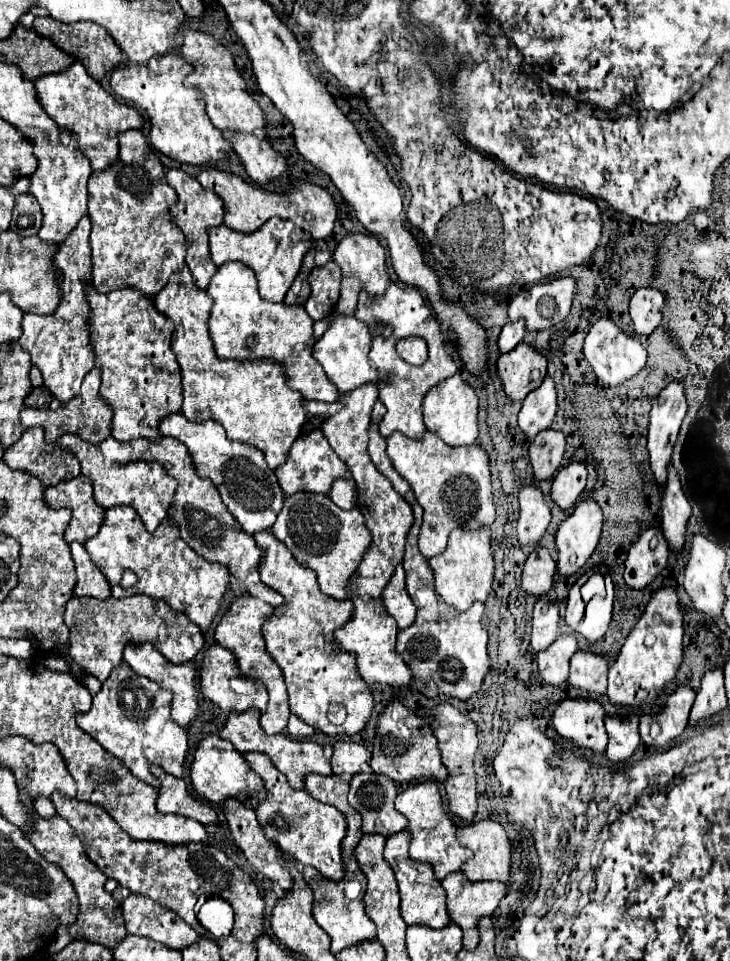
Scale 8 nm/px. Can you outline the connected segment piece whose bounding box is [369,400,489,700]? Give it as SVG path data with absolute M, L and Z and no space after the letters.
M375 402L371 410L371 426L369 426L369 456L377 470L393 484L393 488L411 504L415 522L409 530L407 536L407 546L405 546L405 556L403 556L403 568L405 568L405 582L407 582L407 592L417 606L417 618L409 628L399 630L397 634L397 652L403 658L403 662L411 668L413 672L413 684L415 688L425 694L427 698L435 698L439 694L453 696L459 700L467 700L475 692L479 692L483 678L489 670L489 656L487 656L487 632L481 628L481 616L483 616L483 602L475 602L469 610L459 612L453 606L445 604L433 586L433 572L427 564L427 560L421 556L418 548L419 528L421 528L421 516L423 508L417 504L415 494L407 480L403 480L397 470L393 468L387 452L385 452L385 438L379 434L377 420L385 414L383 402Z

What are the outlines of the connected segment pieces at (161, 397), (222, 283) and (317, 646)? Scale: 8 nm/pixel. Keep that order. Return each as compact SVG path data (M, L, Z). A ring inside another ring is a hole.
M85 284L87 304L89 304L89 336L91 348L95 354L95 368L101 370L101 398L111 406L111 436L119 442L133 442L137 438L161 440L161 432L157 432L157 420L161 416L169 416L181 410L183 392L181 392L181 372L177 372L177 360L171 350L171 334L173 322L167 316L161 316L153 308L153 300L141 296L139 292L115 290L109 294L97 292L91 284Z
M227 262L219 266L217 274L207 286L207 294L213 298L209 316L209 334L215 352L221 360L245 360L245 358L273 358L287 364L289 386L303 392L305 400L335 402L337 388L329 382L323 368L311 356L315 344L313 318L303 306L285 306L267 302L257 292L257 280L253 270L241 262Z
M269 528L257 532L257 536L253 538L263 550L259 566L263 584L283 596L283 604L277 606L275 612L263 622L263 638L269 656L283 670L291 712L329 736L357 734L359 730L363 730L371 716L373 696L365 680L361 680L361 676L357 674L355 656L345 654L333 638L333 632L351 618L351 602L325 596L317 588L313 572L297 564L289 548L285 548L285 544L281 544ZM331 704L341 704L347 710L347 718L341 726L333 726L327 718Z

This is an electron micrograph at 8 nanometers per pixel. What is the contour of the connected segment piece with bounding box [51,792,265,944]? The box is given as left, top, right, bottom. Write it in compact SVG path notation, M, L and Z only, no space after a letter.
M57 792L57 796L51 796L51 800L53 800L55 808L57 808L57 814L61 818L65 818L73 826L77 836L81 838L85 854L89 856L89 860L93 864L97 864L107 878L115 878L119 882L119 886L125 886L125 888L129 888L135 894L145 894L145 896L157 900L161 906L181 914L181 918L187 924L191 924L193 928L199 928L197 910L201 908L201 904L205 904L209 898L221 898L221 900L229 902L233 912L235 912L235 924L233 924L231 934L225 938L227 942L231 942L231 944L233 942L235 944L251 944L259 934L263 934L263 922L261 922L263 906L265 906L263 898L259 896L251 876L245 874L241 868L237 868L235 862L229 860L217 846L203 844L203 842L193 842L193 844L139 842L139 840L133 840L127 832L123 832L119 828L119 824L105 810L101 810L97 804L81 802L81 800L75 800L75 798L67 798L67 796L61 796L59 792Z

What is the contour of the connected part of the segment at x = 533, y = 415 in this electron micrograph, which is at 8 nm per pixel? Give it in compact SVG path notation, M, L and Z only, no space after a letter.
M549 376L543 380L543 384L537 390L527 394L519 412L519 428L529 440L533 440L539 432L551 426L557 412L555 402L557 402L555 384Z

